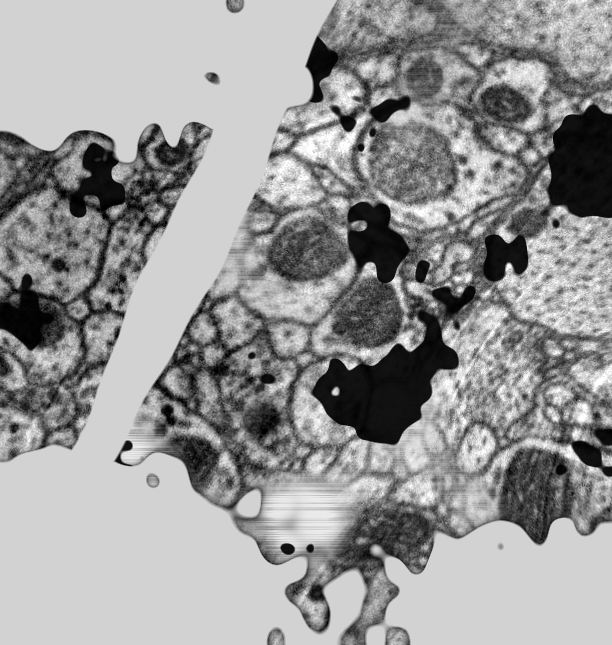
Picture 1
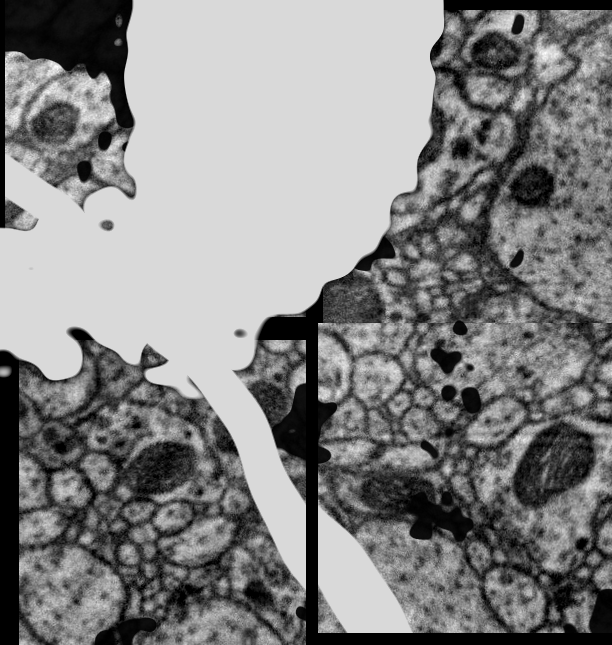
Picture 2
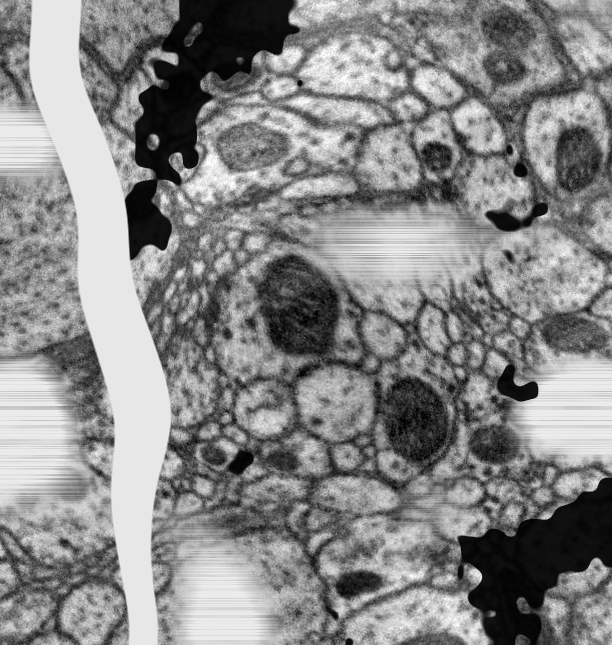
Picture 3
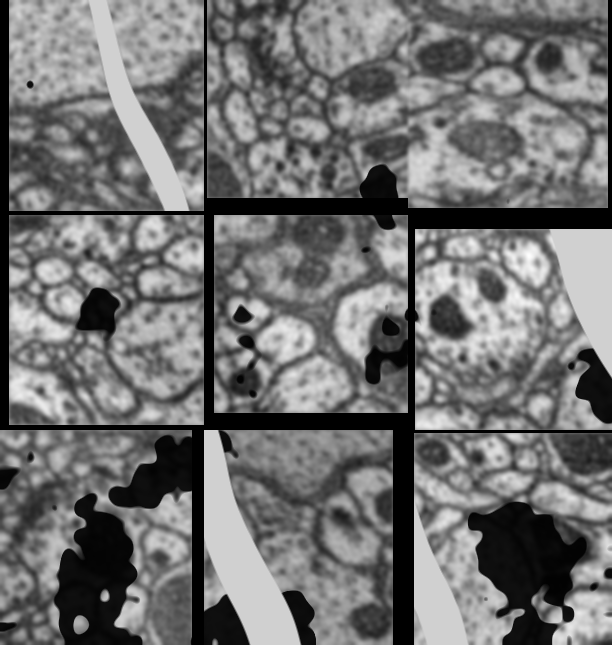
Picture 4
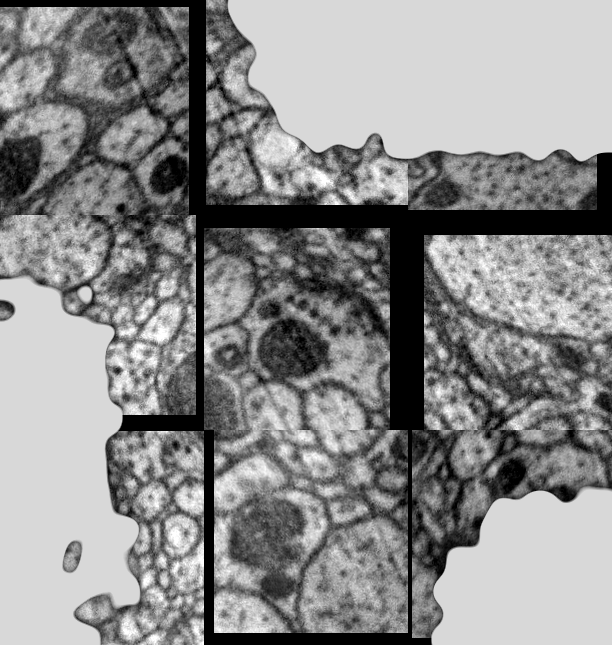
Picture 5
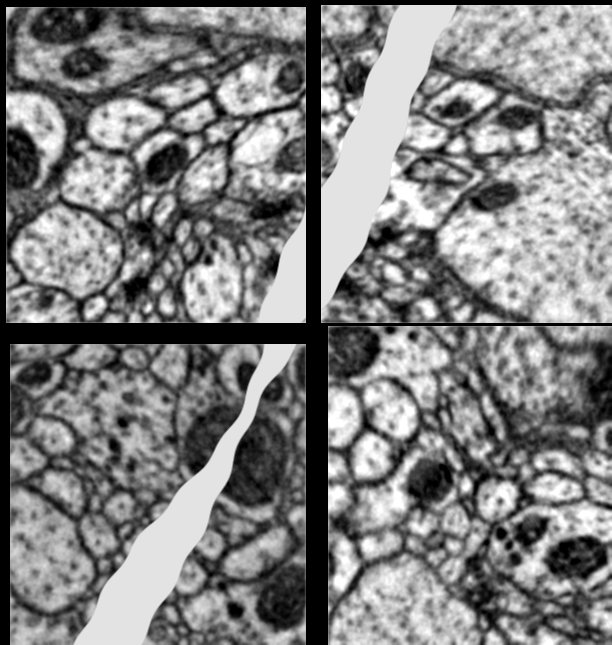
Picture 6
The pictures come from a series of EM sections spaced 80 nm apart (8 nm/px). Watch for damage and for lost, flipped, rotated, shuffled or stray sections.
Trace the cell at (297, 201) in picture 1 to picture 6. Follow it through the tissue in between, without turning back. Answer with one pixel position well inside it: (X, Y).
(205, 178)

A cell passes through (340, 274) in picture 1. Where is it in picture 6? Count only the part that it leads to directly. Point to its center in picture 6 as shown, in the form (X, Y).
(216, 282)

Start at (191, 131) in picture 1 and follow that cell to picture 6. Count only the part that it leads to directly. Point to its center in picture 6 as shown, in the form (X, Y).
(164, 158)

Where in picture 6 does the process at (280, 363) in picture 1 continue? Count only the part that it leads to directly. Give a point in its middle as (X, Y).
(241, 455)

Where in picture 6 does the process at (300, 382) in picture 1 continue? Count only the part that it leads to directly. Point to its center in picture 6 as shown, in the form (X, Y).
(336, 418)

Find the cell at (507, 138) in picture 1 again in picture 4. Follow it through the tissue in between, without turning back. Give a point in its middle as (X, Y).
(418, 92)

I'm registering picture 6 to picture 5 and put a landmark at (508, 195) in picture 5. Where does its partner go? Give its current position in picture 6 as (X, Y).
(580, 190)

